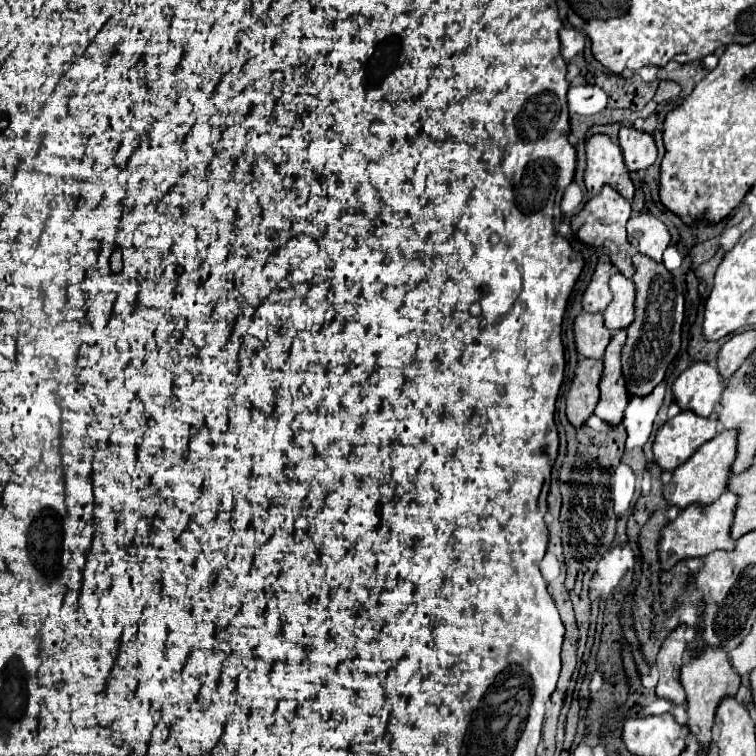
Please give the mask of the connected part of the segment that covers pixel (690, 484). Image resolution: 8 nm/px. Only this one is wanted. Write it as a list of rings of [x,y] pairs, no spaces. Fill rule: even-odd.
[[[737,430],[719,432],[713,440],[705,442],[685,464],[675,468],[673,480],[663,488],[665,500],[673,506],[685,508],[689,504],[709,504],[715,502],[729,484],[729,466],[733,466],[733,458],[737,456]]]

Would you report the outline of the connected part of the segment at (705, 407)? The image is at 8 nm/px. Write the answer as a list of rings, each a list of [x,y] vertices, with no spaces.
[[[693,362],[677,376],[671,390],[681,410],[693,410],[699,416],[709,416],[715,404],[721,402],[725,380],[717,374],[717,366],[709,362]]]

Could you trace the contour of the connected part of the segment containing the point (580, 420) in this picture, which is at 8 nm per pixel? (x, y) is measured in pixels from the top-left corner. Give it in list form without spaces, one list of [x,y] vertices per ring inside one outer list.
[[[583,358],[575,370],[575,380],[567,394],[567,420],[581,428],[585,420],[593,414],[599,402],[599,382],[601,382],[603,360]]]

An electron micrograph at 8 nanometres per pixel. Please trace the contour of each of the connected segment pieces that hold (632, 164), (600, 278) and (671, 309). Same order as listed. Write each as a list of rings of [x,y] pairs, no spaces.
[[[623,126],[619,130],[619,146],[629,170],[645,170],[657,160],[657,146],[653,138],[633,126]]]
[[[601,254],[597,268],[595,268],[595,274],[593,274],[593,278],[583,294],[585,312],[603,312],[609,306],[609,302],[613,298],[613,292],[609,290],[611,272],[613,272],[613,264],[609,262],[609,256]]]
[[[645,254],[633,256],[633,282],[637,288],[635,320],[627,328],[627,342],[623,348],[623,374],[627,380],[629,396],[647,396],[667,376],[667,368],[673,364],[681,350],[681,324],[685,314],[685,302],[681,290],[675,290],[673,274],[659,262]]]

